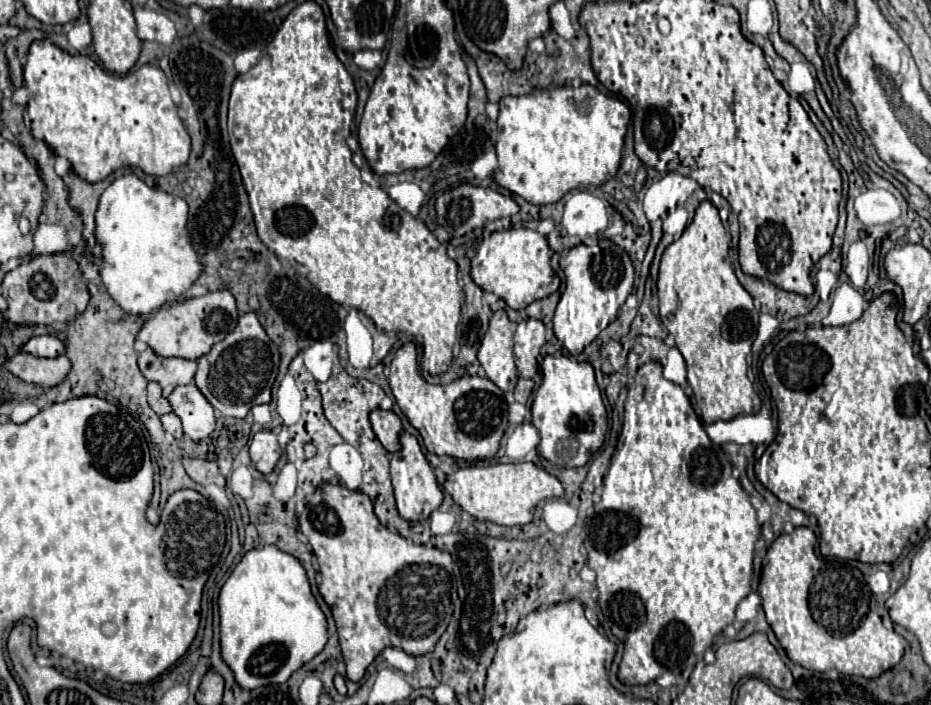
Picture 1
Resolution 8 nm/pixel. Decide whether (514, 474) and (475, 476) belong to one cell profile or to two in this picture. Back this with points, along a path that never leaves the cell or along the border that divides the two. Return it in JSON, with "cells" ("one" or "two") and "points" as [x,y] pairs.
{"cells":"one","points":[[506,482],[488,489]]}

